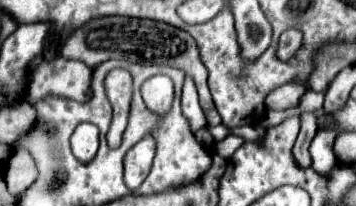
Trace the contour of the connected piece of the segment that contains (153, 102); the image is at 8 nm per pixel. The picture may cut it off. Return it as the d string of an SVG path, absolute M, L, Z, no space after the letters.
M154 76L143 83L141 94L154 114L168 114L174 100L174 84L168 76Z

